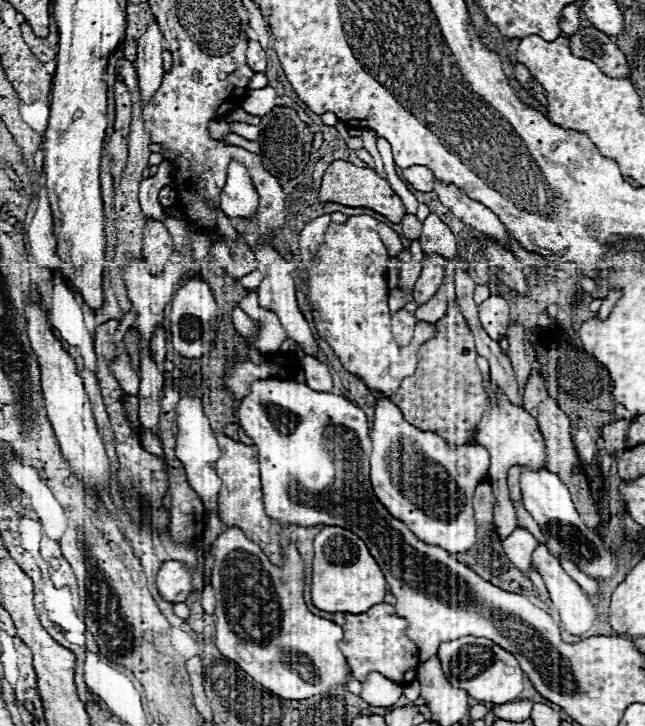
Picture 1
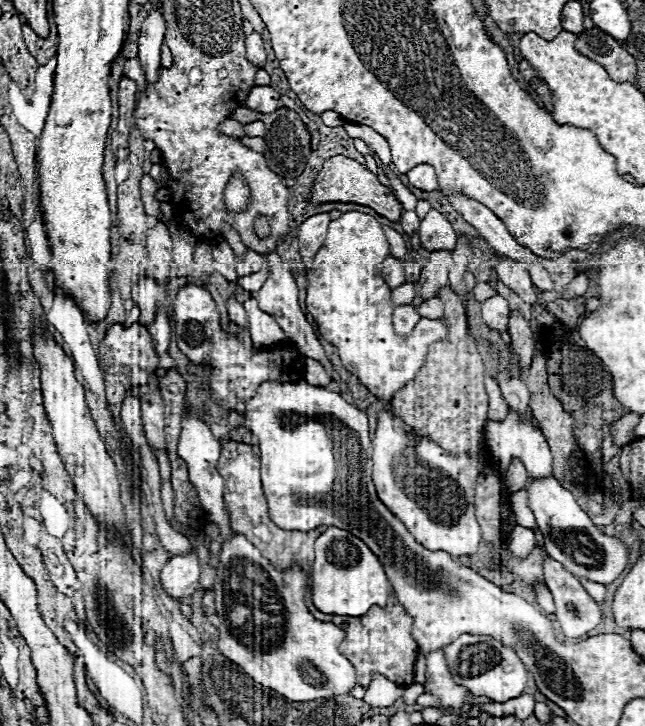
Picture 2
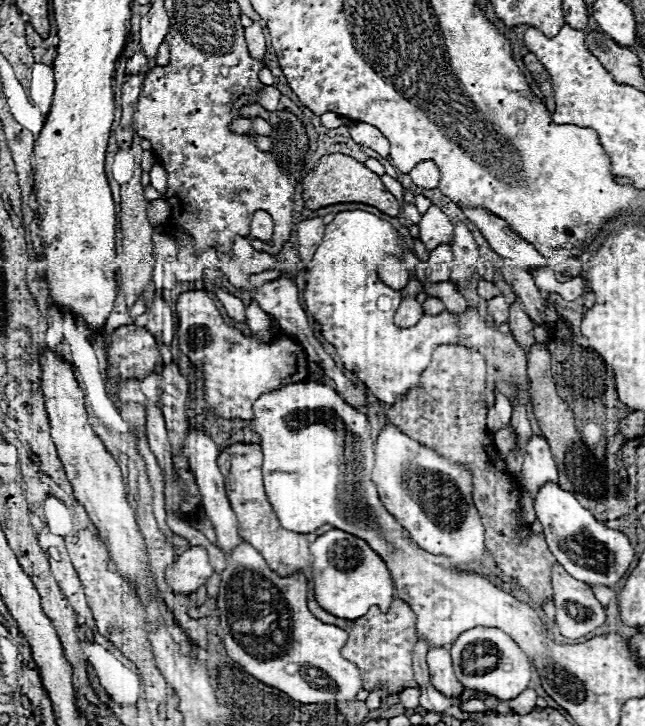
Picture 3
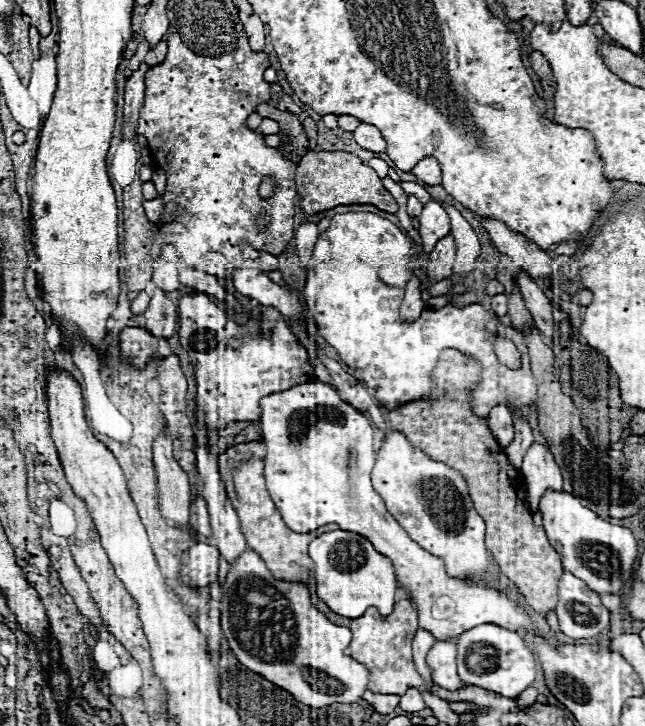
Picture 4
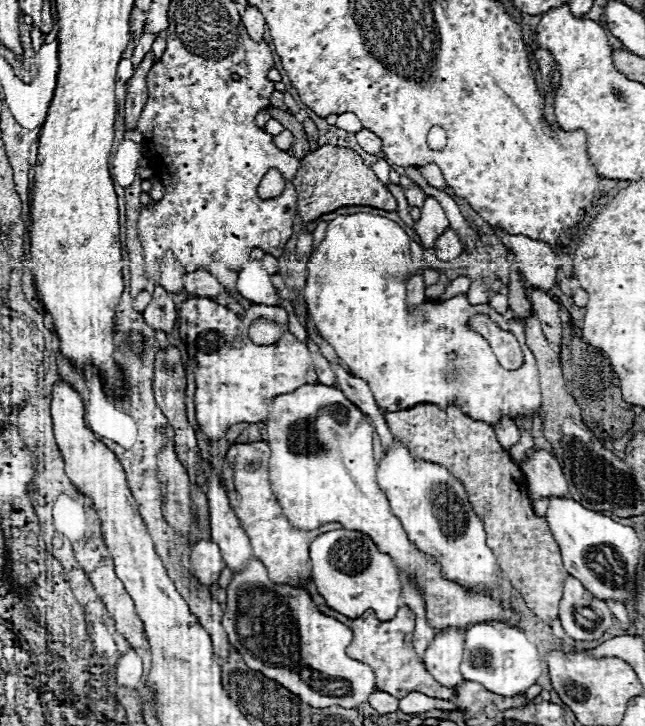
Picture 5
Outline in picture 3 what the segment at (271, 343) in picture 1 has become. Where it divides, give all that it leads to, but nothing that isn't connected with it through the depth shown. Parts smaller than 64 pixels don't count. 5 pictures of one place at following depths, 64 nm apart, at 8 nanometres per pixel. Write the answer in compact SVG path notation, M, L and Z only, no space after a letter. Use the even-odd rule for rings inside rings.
M252 302L252 304L246 308L246 318L248 318L246 322L248 322L250 330L252 330L256 336L268 340L268 338L274 334L274 330L270 328L270 316L268 316L256 302Z

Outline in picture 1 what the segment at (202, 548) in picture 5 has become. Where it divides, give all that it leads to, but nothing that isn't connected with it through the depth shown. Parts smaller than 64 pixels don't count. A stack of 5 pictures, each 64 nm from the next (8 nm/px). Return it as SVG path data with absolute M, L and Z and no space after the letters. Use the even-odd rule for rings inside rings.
M168 560L158 572L158 592L168 602L184 602L192 592L192 570L178 560Z

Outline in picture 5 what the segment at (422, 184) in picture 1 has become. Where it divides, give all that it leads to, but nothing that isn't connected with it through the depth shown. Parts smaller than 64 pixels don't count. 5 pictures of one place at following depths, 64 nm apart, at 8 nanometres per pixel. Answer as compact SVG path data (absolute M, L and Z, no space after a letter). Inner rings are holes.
M436 164L418 166L418 170L422 172L422 176L426 178L426 182L428 182L430 186L434 186L434 188L438 188L438 190L448 188L448 184L446 184L446 180L444 180L444 176L442 176L442 172L440 172L440 168L438 168Z

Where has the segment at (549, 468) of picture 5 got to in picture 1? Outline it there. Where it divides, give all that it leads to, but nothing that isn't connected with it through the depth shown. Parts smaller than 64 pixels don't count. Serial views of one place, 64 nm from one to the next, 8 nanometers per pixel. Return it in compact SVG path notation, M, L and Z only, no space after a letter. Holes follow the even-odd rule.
M496 390L496 406L492 406L488 402L486 412L484 412L484 416L482 416L480 424L478 424L478 430L476 430L476 442L490 452L488 480L494 486L494 494L496 494L494 522L496 522L496 528L498 528L498 536L504 540L504 538L508 538L514 532L514 528L518 528L518 524L516 524L516 510L510 500L508 486L506 486L506 472L514 464L528 466L532 470L546 468L544 438L542 438L542 434L538 430L538 422L524 408L512 406L508 402L508 398L500 390Z

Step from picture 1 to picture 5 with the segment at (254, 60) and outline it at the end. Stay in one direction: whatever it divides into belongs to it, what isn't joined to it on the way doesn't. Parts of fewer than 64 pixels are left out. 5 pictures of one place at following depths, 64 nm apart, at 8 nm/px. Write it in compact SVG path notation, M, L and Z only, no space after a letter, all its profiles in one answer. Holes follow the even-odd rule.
M246 6L244 8L244 12L242 12L242 22L244 22L244 26L246 26L246 30L248 30L248 34L250 34L250 38L254 40L254 42L258 42L258 40L262 40L264 38L264 16L260 14L260 10L256 8L256 6Z

